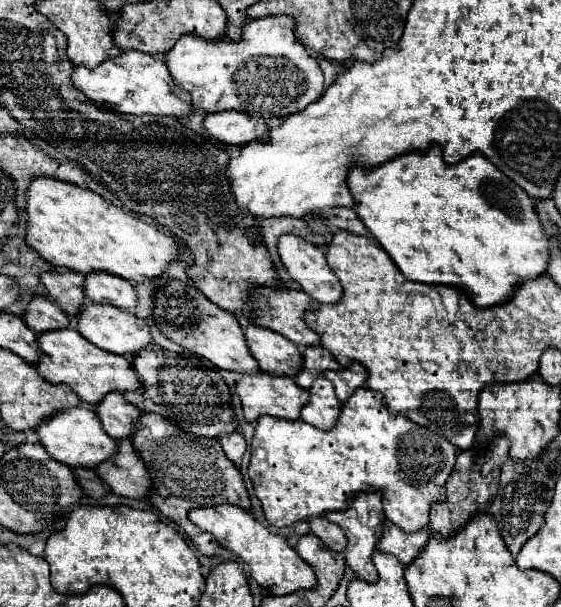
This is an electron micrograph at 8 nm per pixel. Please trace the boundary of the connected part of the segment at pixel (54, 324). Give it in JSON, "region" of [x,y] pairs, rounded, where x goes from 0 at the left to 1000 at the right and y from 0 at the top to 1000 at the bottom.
{"region":[[[62,489],[52,499],[52,509],[48,509],[48,516],[45,516],[41,526],[45,526],[48,539],[55,545],[62,545],[66,552],[123,539],[119,516],[112,516],[105,509],[105,502],[91,499],[87,493],[77,493],[77,489]]]}

